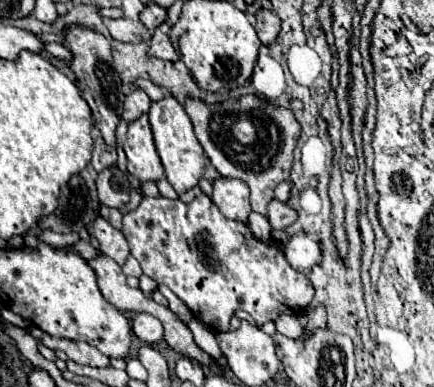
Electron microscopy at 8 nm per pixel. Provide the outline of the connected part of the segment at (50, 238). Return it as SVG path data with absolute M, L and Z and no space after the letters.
M43 230L39 240L53 246L53 248L65 248L65 246L73 246L79 240L79 234L75 234L75 232L73 234L57 234L57 232Z

